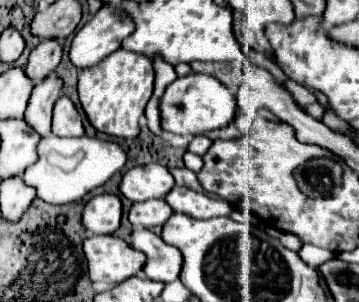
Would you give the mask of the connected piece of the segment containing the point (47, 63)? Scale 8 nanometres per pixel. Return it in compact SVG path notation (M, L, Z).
M58 40L40 42L28 58L28 66L26 66L28 78L34 82L48 78L60 64L60 56L62 56L62 46L58 44Z

